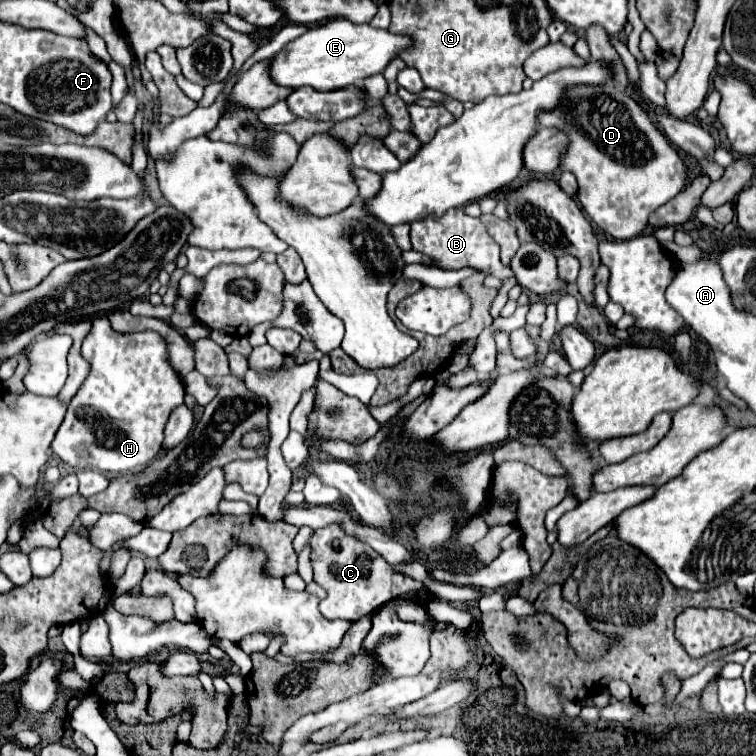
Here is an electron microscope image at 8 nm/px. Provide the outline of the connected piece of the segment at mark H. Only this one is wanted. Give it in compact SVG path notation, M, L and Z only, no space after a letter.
M97 317L97 319L91 323L91 331L89 331L87 337L83 339L81 355L89 361L91 371L89 371L87 379L83 381L83 385L79 387L77 395L71 399L71 403L69 403L69 407L67 407L67 413L65 413L65 419L63 419L59 431L55 433L53 443L51 443L51 449L55 451L55 455L61 457L63 463L73 465L73 469L99 469L99 471L105 471L105 473L123 473L123 471L135 471L135 469L141 469L141 467L149 465L149 463L159 455L159 451L161 451L163 429L165 429L165 423L167 423L169 415L173 413L175 407L183 405L183 397L185 397L185 383L183 383L181 375L177 375L175 369L173 369L173 365L169 363L169 353L167 353L167 343L165 343L165 339L163 339L159 333L155 333L155 331L117 333L117 331L111 329L107 317Z

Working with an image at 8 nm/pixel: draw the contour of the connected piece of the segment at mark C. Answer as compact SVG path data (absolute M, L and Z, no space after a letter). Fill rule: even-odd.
M323 527L313 539L313 573L315 583L327 591L327 597L319 603L319 611L325 619L345 619L359 621L361 617L375 613L375 609L385 603L413 593L417 605L427 605L431 601L441 601L435 593L427 591L421 581L395 573L389 563L371 547L361 541L347 537L339 527Z

